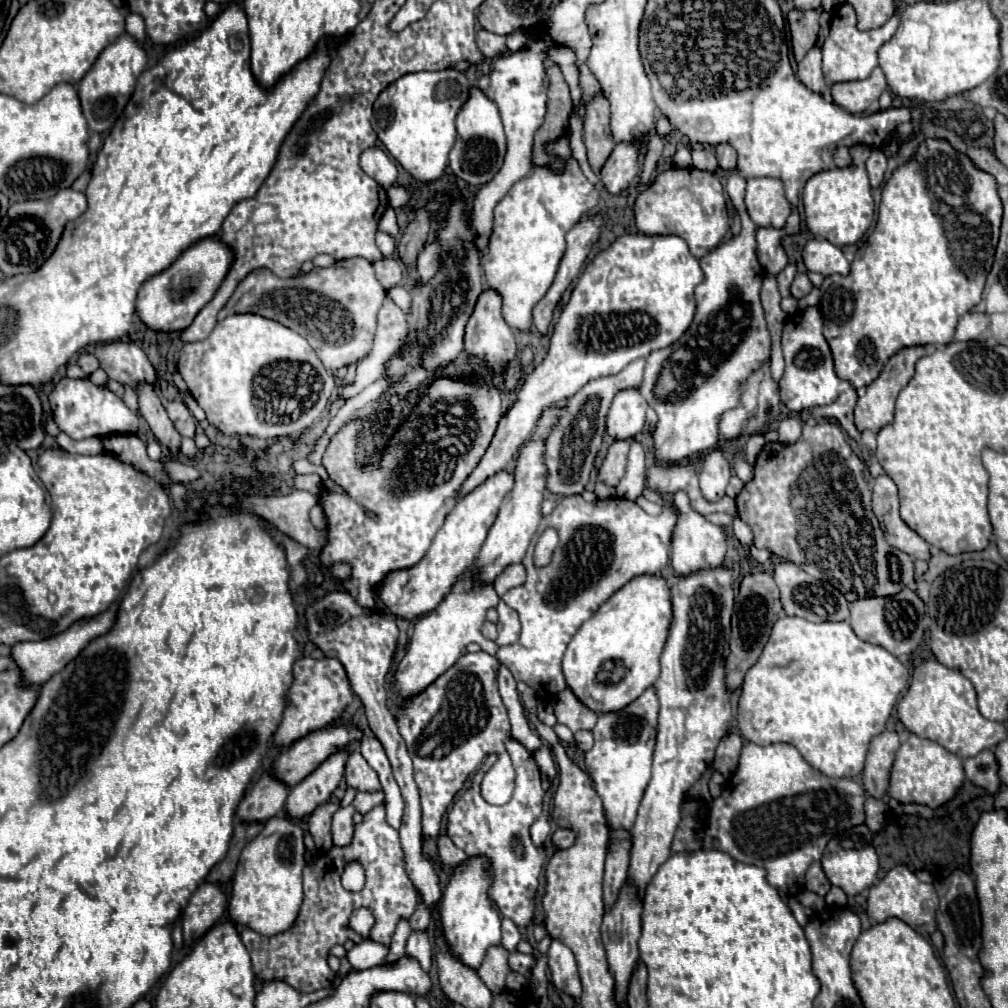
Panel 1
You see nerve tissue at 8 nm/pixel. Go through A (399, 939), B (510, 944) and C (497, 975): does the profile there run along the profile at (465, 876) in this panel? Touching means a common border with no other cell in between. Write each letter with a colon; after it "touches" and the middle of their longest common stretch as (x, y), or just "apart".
A: apart
B: touches (500, 931)
C: touches (485, 954)

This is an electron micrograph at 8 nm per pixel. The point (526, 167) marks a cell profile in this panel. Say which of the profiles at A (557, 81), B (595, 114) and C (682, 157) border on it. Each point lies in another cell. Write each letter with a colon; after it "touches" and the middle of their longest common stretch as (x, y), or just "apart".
A: touches (543, 116)
B: apart
C: apart

